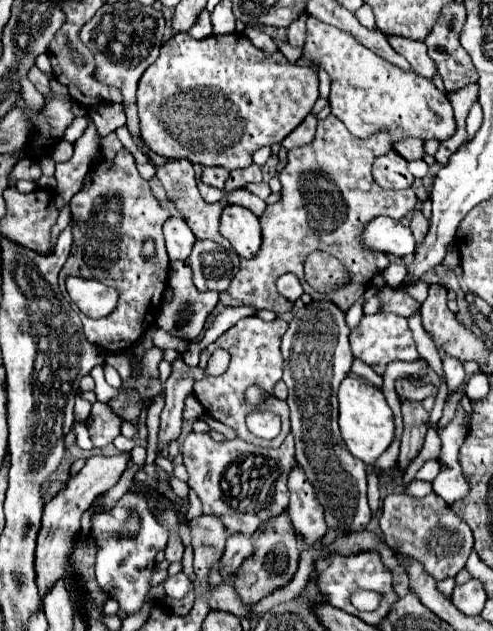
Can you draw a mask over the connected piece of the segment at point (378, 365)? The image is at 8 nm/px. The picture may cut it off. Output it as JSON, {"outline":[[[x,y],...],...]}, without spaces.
{"outline":[[[377,313],[377,315],[363,315],[357,329],[351,331],[351,349],[357,359],[371,365],[377,375],[383,375],[385,365],[391,361],[415,361],[419,357],[411,329],[407,319],[395,313]]]}

